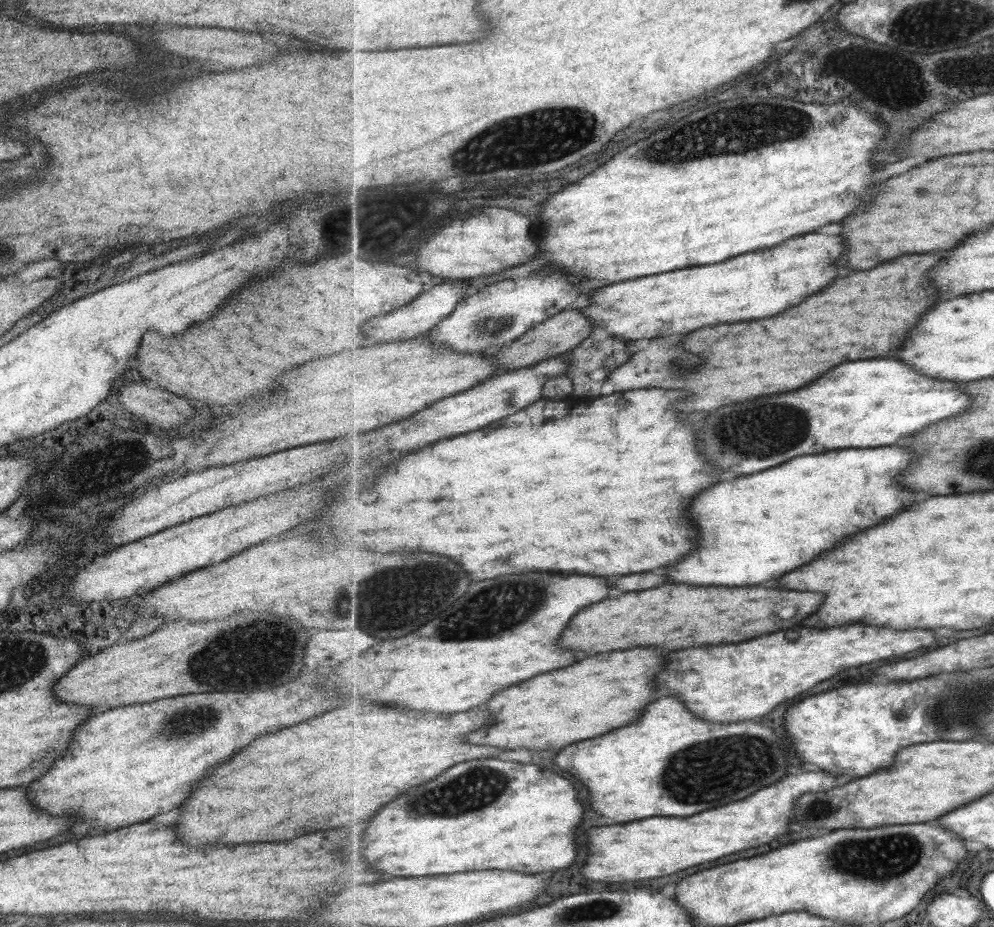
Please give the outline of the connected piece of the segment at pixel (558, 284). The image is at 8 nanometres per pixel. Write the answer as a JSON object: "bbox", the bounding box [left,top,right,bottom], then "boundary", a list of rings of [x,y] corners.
{"bbox":[429,274,579,356],"boundary":[[[530,274],[529,277],[519,280],[491,283],[461,300],[454,314],[441,320],[429,332],[429,339],[437,350],[453,349],[467,355],[483,353],[483,356],[492,356],[501,348],[528,334],[538,324],[565,311],[579,294],[575,285],[559,276],[543,278],[543,274]]]}

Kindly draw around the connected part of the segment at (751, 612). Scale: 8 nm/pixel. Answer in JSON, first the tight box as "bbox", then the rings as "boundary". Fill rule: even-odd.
{"bbox":[561,584,825,654],"boundary":[[[665,584],[661,588],[629,592],[581,610],[563,632],[561,646],[575,646],[593,654],[637,646],[659,646],[665,650],[699,648],[703,644],[737,644],[765,634],[791,628],[815,614],[825,602],[821,592],[773,590],[761,586],[719,588]],[[743,616],[743,630],[741,630]]]}

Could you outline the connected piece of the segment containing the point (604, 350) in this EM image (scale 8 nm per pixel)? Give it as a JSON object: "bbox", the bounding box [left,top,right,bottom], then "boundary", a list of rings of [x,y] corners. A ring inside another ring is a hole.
{"bbox":[566,328,631,398],"boundary":[[[595,328],[592,332],[592,336],[585,339],[577,348],[574,348],[569,354],[567,354],[567,360],[569,362],[569,370],[566,374],[574,382],[574,394],[577,396],[588,396],[592,394],[594,398],[601,397],[601,388],[605,384],[605,380],[613,370],[623,366],[627,363],[627,360],[631,358],[631,352],[629,352],[627,346],[625,346],[624,340],[607,334],[607,331],[603,331],[601,328]],[[595,370],[603,370],[603,374],[599,372],[599,378],[594,382],[591,380],[591,374]]]}

